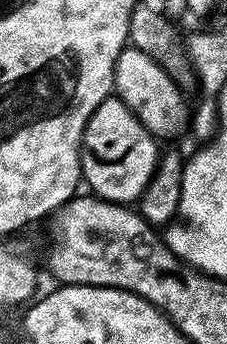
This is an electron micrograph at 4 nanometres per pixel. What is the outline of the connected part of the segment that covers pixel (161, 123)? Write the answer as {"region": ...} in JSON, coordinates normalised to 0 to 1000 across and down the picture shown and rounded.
{"region":[[[564,131],[507,180],[502,273],[621,352],[621,363],[665,392],[705,407],[753,404],[828,378],[833,299],[780,244],[731,218],[727,201],[595,134]]]}

